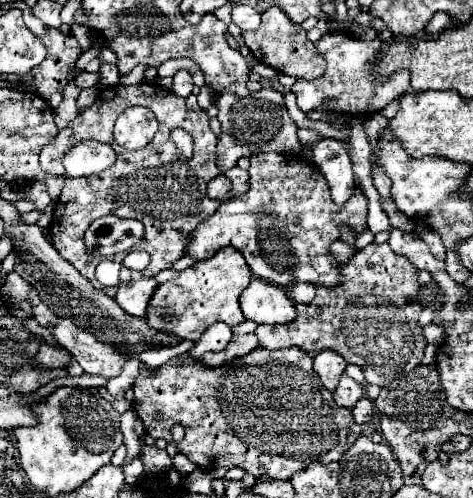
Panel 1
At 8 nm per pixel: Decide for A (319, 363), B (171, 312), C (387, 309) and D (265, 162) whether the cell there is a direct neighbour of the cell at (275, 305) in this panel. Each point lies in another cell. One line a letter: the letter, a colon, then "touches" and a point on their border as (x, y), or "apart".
A: apart
B: touches (240, 295)
C: touches (280, 323)
D: touches (269, 281)

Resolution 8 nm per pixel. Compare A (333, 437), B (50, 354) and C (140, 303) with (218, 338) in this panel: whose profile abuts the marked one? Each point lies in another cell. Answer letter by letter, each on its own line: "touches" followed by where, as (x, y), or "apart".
A: touches (193, 356)
B: apart
C: apart

